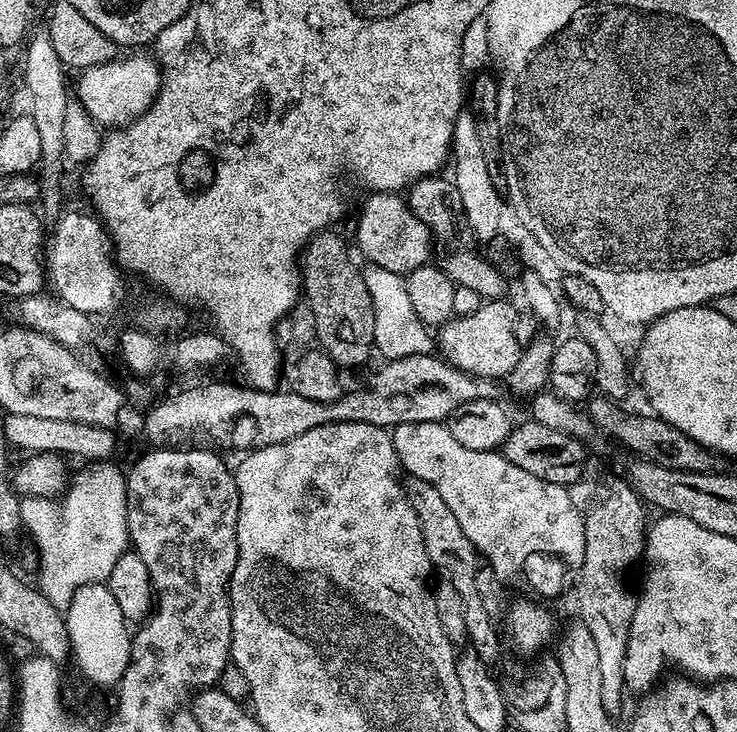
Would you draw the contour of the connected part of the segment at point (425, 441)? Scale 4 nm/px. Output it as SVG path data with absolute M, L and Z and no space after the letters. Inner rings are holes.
M444 422L397 424L391 429L390 435L399 467L405 468L408 476L417 476L435 486L479 555L492 563L497 577L503 578L508 572L519 573L526 562L531 561L528 559L539 552L545 552L548 556L561 556L565 560L563 563L568 566L582 564L586 550L585 513L572 501L568 493L571 491L565 485L534 478L534 474L514 466L514 462L510 462L499 451L466 450L466 446L462 446L462 442L457 442L454 434L450 434Z

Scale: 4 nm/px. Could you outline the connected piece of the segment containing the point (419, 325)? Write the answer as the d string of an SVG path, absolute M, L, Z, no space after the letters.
M368 266L363 269L366 290L370 290L370 302L374 306L374 348L384 355L385 361L411 356L427 356L433 351L434 336L429 325L424 324L418 314L414 314L414 305L410 302L408 281L394 270Z

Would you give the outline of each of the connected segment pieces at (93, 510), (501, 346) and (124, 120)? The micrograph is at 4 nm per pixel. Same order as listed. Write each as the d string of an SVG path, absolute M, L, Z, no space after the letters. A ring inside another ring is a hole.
M96 462L91 466L84 466L80 473L73 475L70 480L70 487L63 493L62 499L59 501L60 508L56 505L55 499L47 496L26 496L20 501L20 522L23 531L29 532L32 535L31 543L34 545L38 553L38 587L42 595L52 603L55 608L67 610L70 602L74 598L74 594L82 586L87 584L103 584L110 578L110 570L114 566L114 562L118 562L118 558L122 553L129 551L130 541L128 539L128 523L126 522L126 476L123 471L119 472L118 469L112 465L112 462Z
M507 299L481 303L480 308L469 316L456 316L443 325L438 332L438 348L443 359L469 372L471 376L485 376L499 381L500 376L511 377L522 359L522 345L516 337L518 311ZM444 351L444 352L443 352Z
M143 52L117 57L110 63L83 69L79 73L76 98L95 123L108 128L127 125L149 108L160 91L159 63Z

